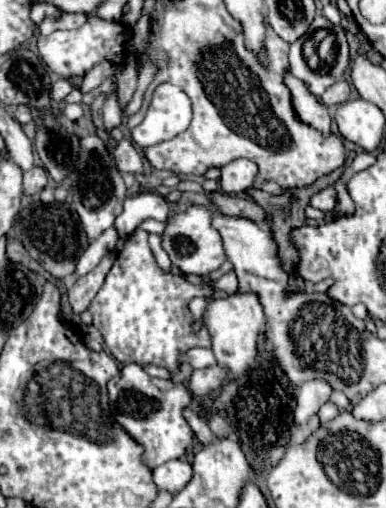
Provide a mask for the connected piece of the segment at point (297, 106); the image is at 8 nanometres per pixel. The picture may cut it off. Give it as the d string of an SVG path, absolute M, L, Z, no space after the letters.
M287 69L284 77L284 85L288 85L292 95L292 107L298 113L302 123L308 123L322 131L324 135L330 133L330 113L328 109L308 93L308 87L298 78L292 76L290 69Z

